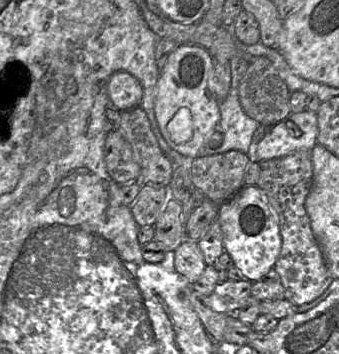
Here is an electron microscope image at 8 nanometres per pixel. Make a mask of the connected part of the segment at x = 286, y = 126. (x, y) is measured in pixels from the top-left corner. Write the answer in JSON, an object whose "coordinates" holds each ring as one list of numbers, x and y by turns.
{"coordinates":[[311,111,290,114,271,126,258,143,251,142,247,154,250,162,282,158,300,150,311,150,317,144,317,116]]}

